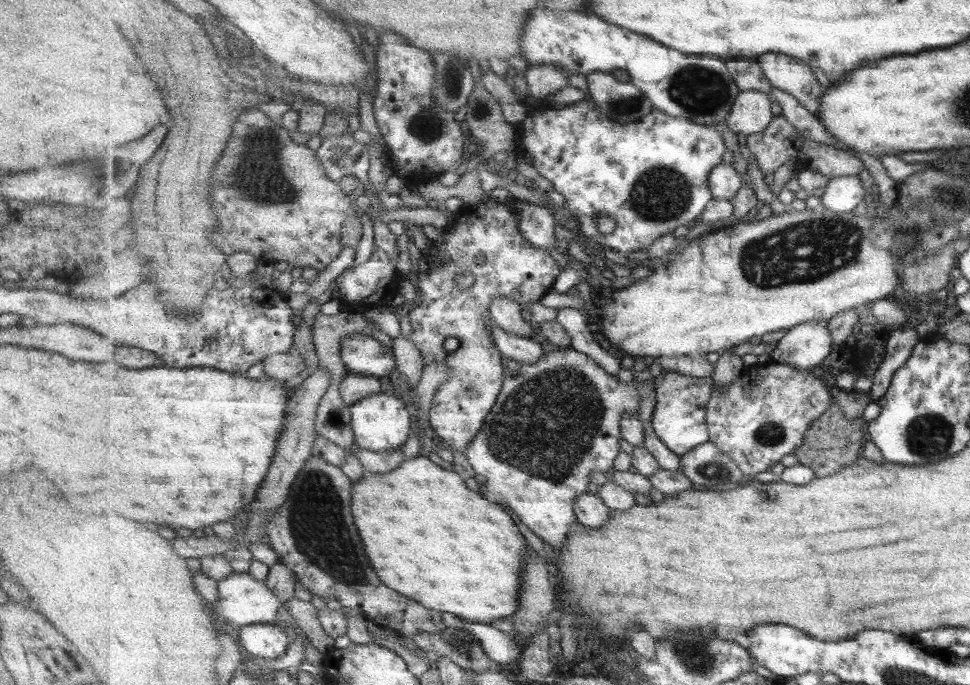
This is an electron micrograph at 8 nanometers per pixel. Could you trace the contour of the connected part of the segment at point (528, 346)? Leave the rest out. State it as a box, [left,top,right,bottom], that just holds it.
[486,319,545,364]

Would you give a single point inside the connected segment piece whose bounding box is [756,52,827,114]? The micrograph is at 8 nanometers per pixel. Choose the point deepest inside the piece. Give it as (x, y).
(788, 73)

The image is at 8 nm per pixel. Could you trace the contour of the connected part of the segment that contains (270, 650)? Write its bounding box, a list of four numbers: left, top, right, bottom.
[238,624,291,660]

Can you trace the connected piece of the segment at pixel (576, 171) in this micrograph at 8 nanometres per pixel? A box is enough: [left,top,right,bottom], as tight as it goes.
[517,98,727,256]

